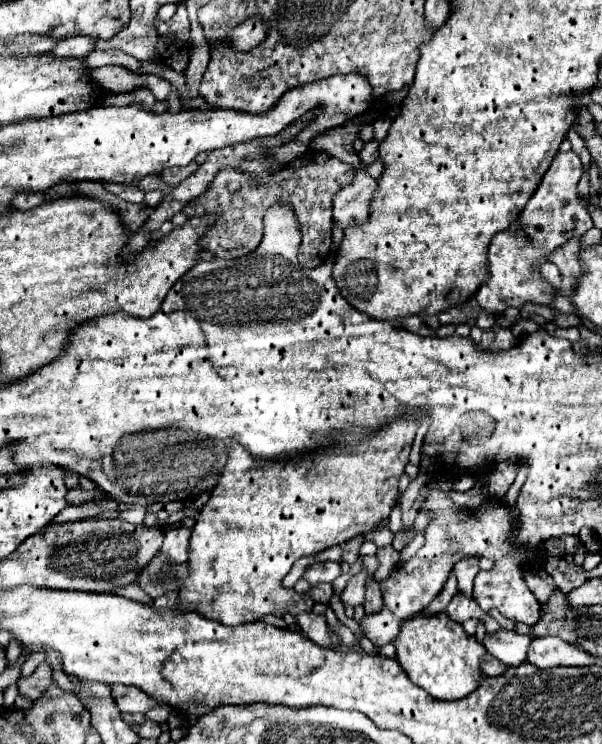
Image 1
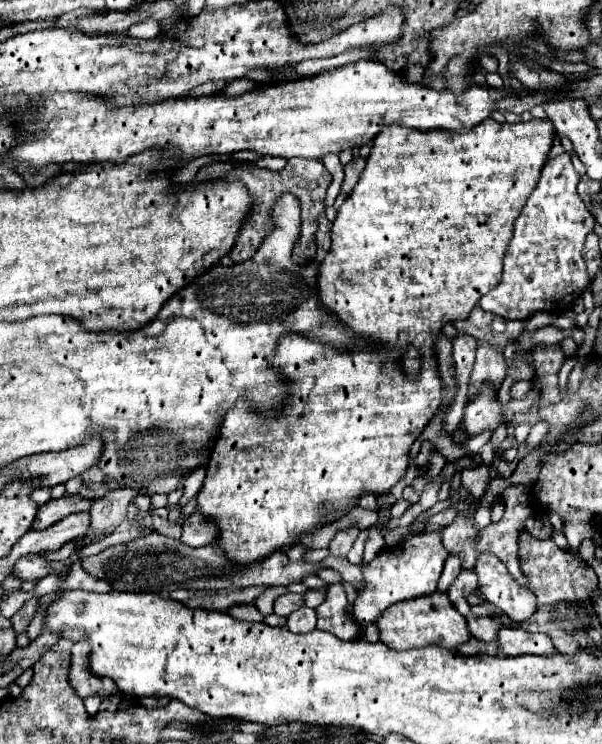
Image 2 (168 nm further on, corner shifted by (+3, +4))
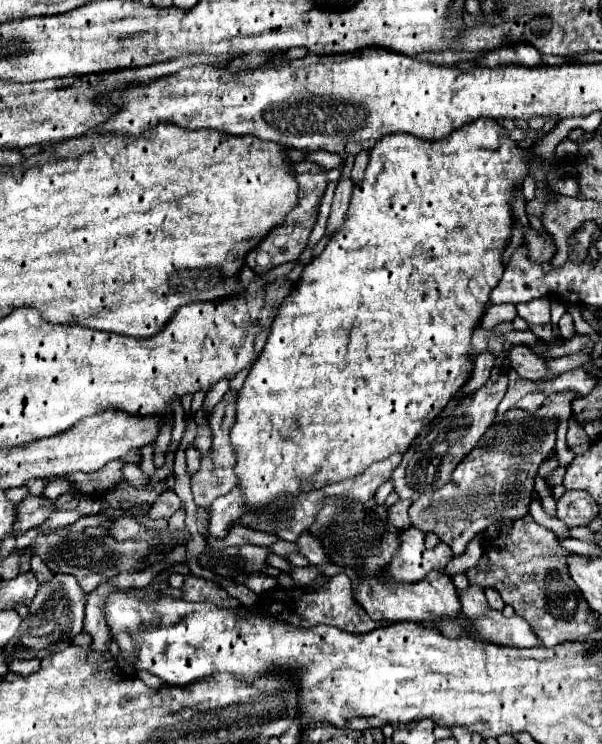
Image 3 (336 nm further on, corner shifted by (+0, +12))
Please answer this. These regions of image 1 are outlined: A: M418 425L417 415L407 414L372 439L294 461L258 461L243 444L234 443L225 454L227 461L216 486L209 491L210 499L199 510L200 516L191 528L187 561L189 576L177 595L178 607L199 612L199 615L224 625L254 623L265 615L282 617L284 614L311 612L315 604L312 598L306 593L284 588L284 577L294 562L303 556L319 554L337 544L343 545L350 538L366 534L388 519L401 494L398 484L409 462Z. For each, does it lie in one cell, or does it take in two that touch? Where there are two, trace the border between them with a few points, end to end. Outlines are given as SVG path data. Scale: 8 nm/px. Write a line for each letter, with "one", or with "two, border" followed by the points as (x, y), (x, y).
A: one

